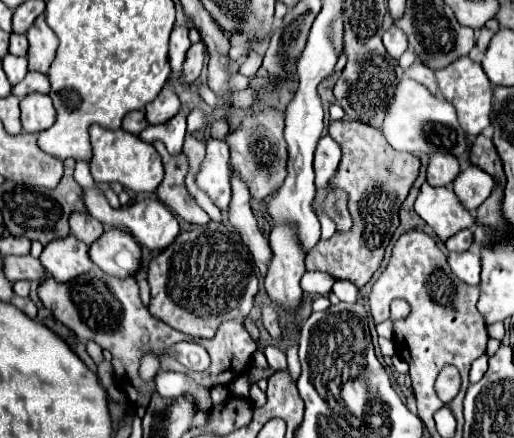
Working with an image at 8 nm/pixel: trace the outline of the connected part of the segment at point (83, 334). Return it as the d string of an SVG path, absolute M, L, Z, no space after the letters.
M97 268L77 276L69 282L57 282L55 278L47 278L39 284L39 298L45 308L53 312L53 316L71 328L79 340L95 340L101 348L107 348L113 356L111 364L115 368L115 380L119 388L127 394L127 398L135 406L147 406L151 394L155 392L151 382L145 382L139 376L139 362L147 352L157 354L159 370L163 372L185 372L185 366L167 354L167 350L179 340L189 340L187 334L177 332L165 322L153 318L149 310L143 306L139 298L139 286L133 276L115 278Z

